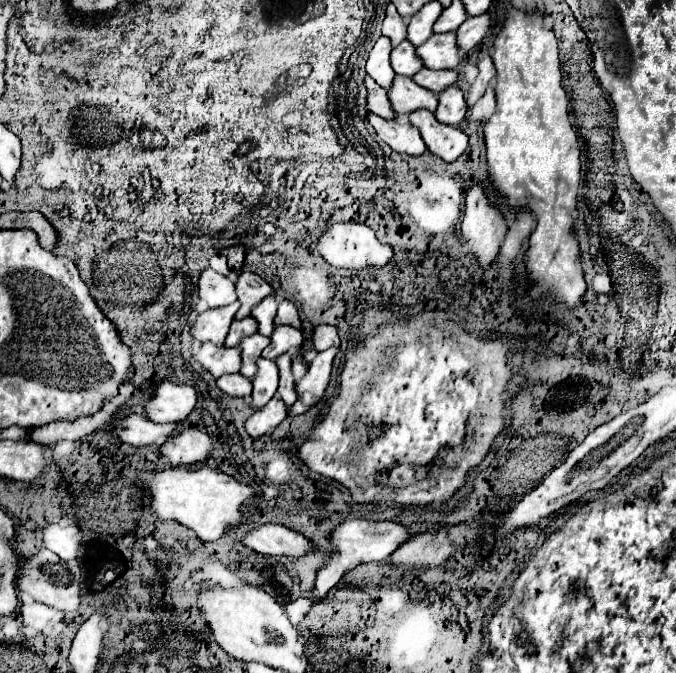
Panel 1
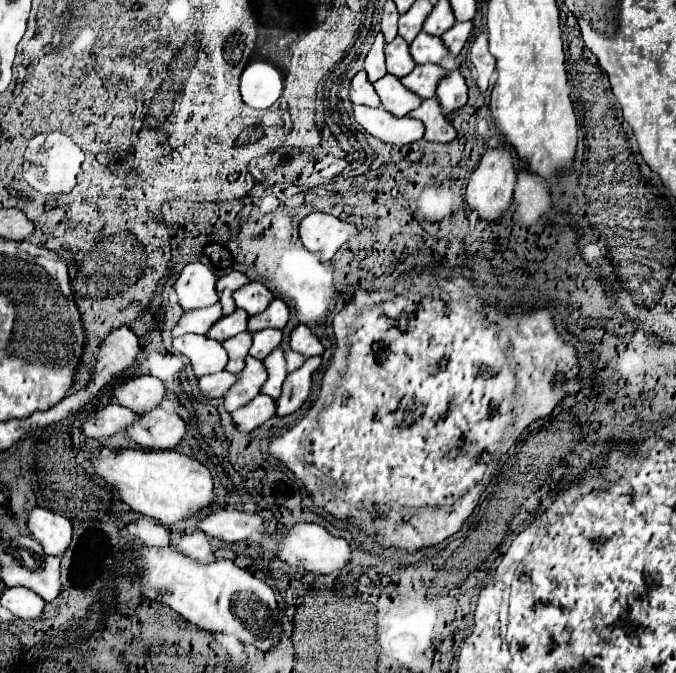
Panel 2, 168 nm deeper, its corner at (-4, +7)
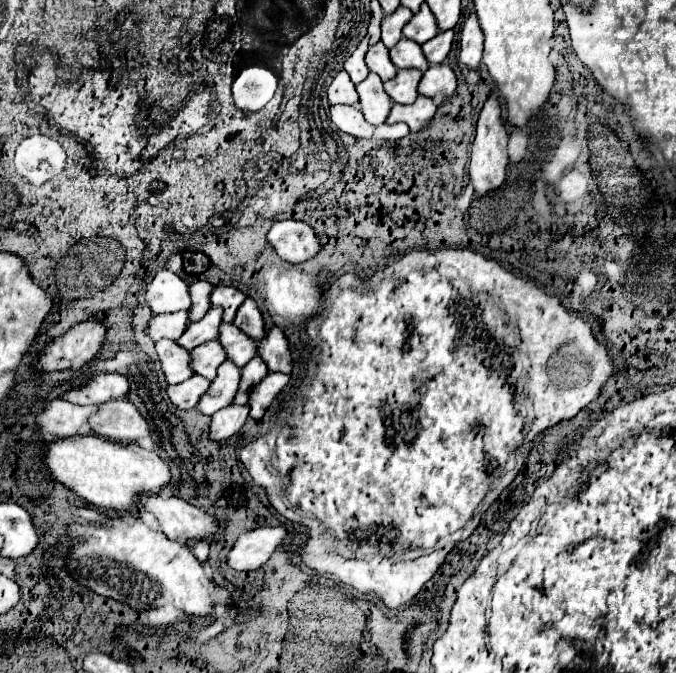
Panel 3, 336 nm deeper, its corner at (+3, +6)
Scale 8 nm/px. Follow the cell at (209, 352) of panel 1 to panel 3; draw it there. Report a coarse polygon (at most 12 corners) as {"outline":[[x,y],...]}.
{"outline":[[158,340],[156,354],[166,384],[192,376],[190,354],[176,342]]}

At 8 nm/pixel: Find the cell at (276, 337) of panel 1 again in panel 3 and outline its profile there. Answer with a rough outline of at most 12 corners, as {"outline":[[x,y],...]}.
{"outline":[[220,324],[228,360],[238,368],[256,356],[256,340],[234,324]]}

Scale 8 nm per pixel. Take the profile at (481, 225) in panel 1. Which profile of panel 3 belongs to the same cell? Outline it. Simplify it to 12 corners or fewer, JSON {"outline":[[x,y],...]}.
{"outline":[[498,96],[478,118],[470,180],[476,194],[504,184],[508,130]]}

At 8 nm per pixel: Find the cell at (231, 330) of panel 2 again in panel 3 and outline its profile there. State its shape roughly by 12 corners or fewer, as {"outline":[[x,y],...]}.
{"outline":[[210,306],[200,322],[192,322],[176,344],[192,350],[216,340],[222,310]]}

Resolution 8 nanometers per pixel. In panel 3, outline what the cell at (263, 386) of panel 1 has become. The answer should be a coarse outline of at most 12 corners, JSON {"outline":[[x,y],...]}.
{"outline":[[218,366],[196,410],[212,416],[230,406],[240,384],[240,368]]}

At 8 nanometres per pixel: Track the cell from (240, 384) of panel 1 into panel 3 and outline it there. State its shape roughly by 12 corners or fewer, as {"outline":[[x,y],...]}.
{"outline":[[194,376],[168,386],[178,410],[192,410],[210,380]]}

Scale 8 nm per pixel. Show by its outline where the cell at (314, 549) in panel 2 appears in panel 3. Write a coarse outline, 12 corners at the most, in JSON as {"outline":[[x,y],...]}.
{"outline":[[260,526],[236,538],[226,564],[236,572],[256,570],[288,532]]}

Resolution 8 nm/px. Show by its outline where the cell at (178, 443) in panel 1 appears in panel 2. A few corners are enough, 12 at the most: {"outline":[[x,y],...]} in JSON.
{"outline":[[157,407],[127,431],[141,447],[175,449],[187,425]]}

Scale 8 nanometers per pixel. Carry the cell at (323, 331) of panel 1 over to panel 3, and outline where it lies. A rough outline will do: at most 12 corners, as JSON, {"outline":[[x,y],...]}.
{"outline":[[270,328],[258,356],[270,372],[290,374],[292,356],[282,330]]}

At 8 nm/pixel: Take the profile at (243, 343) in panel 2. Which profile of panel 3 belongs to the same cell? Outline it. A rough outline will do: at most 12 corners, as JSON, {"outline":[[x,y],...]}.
{"outline":[[216,340],[196,346],[192,372],[208,380],[226,360]]}

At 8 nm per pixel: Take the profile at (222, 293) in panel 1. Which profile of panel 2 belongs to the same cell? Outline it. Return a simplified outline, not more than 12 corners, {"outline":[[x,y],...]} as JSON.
{"outline":[[189,263],[175,291],[185,311],[219,303],[217,273]]}

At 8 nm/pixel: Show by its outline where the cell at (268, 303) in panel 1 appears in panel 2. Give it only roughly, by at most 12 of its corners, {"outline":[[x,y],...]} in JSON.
{"outline":[[251,281],[233,293],[249,315],[263,313],[275,297],[263,283]]}

